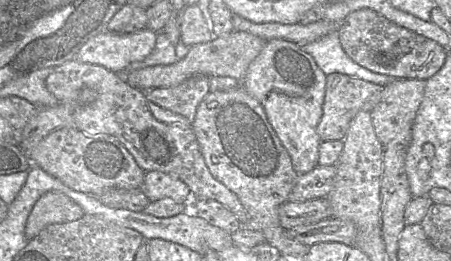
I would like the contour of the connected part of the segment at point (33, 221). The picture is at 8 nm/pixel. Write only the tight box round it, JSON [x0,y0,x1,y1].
[25,191,84,240]

